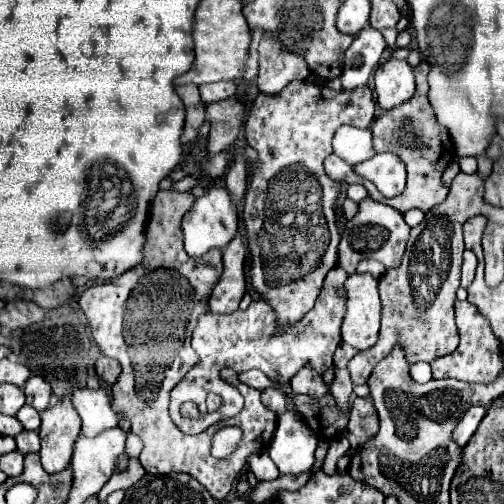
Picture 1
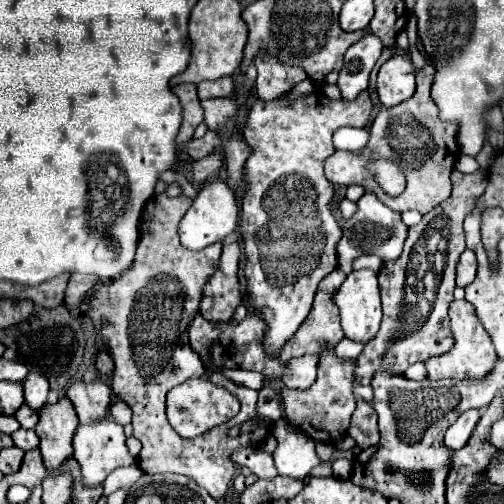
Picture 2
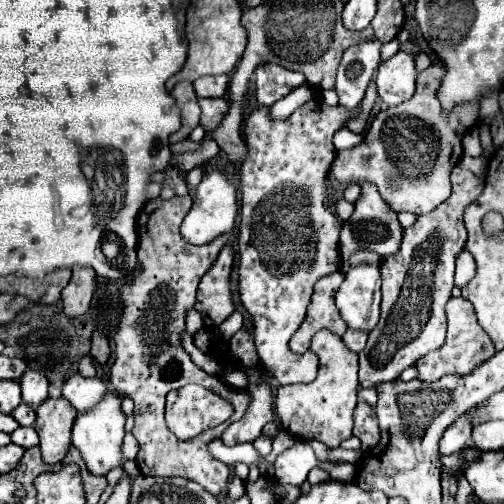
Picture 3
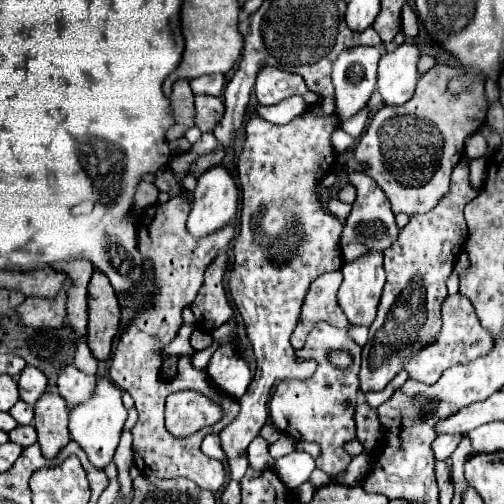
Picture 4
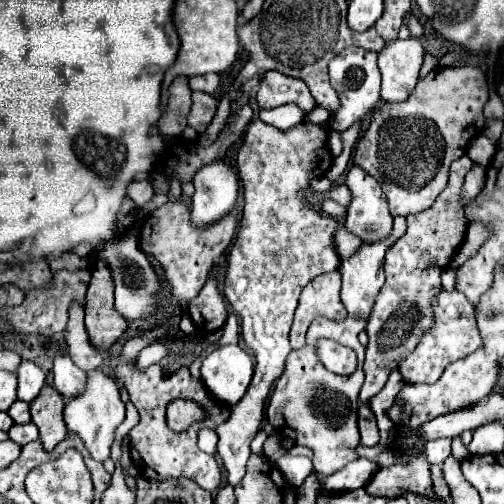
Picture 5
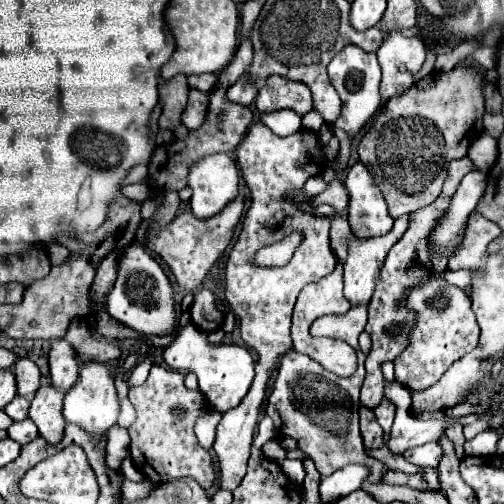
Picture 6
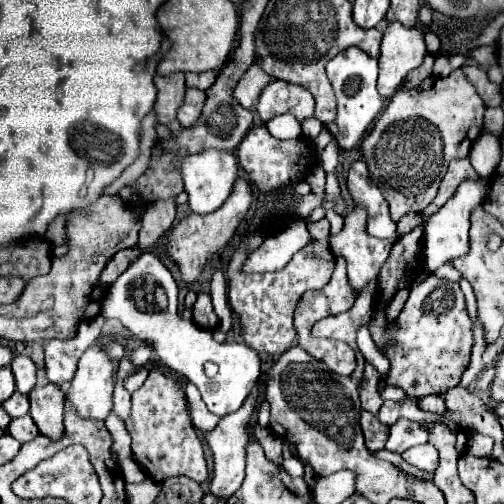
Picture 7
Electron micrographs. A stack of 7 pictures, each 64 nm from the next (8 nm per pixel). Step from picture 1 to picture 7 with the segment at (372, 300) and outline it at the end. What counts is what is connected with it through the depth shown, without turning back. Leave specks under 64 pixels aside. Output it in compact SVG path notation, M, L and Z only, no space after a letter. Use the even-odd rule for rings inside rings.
M354 206L346 214L344 228L338 234L328 238L328 246L330 246L334 256L344 256L346 258L346 262L348 262L348 280L350 280L350 284L356 292L360 292L370 280L374 280L378 276L378 272L386 264L386 260L390 256L390 248L392 248L390 242L368 236L368 232L366 232L366 212L360 206ZM413 212L406 214L396 223L398 235L403 236L409 233L410 230L414 230L420 222L422 222L422 218L419 214Z

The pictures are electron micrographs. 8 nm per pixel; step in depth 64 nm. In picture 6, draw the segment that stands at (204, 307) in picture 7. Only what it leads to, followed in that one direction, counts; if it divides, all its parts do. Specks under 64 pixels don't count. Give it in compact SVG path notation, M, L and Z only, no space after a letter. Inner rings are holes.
M206 288L198 290L194 294L194 304L190 308L190 316L192 316L192 322L204 332L218 330L218 328L222 328L222 322L224 322L224 316L216 310L214 300L216 300L216 296Z

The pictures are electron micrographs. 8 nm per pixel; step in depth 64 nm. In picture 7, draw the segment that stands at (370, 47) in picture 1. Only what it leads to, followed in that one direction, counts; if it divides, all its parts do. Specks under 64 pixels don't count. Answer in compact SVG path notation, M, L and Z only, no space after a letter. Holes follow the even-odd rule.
M348 48L340 54L336 54L328 64L326 64L326 74L328 80L332 82L332 88L336 92L338 100L338 114L336 114L336 126L338 126L338 146L340 150L348 152L358 146L358 142L364 138L364 132L368 130L370 122L380 114L384 108L384 100L376 90L376 78L378 78L378 62L370 58L366 52L360 48Z

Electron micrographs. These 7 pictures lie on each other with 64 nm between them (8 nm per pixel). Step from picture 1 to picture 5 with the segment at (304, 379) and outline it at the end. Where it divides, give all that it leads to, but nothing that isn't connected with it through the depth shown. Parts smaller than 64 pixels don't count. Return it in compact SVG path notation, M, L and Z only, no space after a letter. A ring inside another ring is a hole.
M252 120L236 156L246 204L236 242L228 256L224 296L242 320L242 338L254 352L256 366L248 392L240 404L230 408L228 420L216 428L218 454L230 486L236 486L246 474L250 442L262 426L266 396L272 382L282 374L286 356L292 352L288 332L298 296L310 280L336 270L340 264L332 242L338 222L314 210L302 196L308 182L326 174L330 164L332 154L326 146L326 130L314 124L298 124L280 132L262 120Z

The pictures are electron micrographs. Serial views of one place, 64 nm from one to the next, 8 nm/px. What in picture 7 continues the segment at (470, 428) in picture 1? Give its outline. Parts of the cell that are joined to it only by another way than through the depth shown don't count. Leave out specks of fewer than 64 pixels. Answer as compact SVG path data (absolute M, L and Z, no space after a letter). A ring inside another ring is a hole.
M422 444L422 446L408 448L402 454L402 458L408 464L412 464L412 466L424 470L424 472L434 472L436 464L438 464L438 452L436 452L436 448L432 444Z

